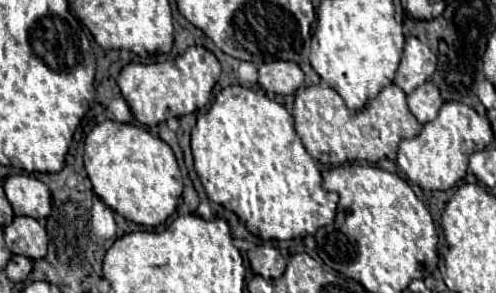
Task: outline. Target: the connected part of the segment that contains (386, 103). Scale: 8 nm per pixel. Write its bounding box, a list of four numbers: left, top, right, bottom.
[293,85,421,165]

